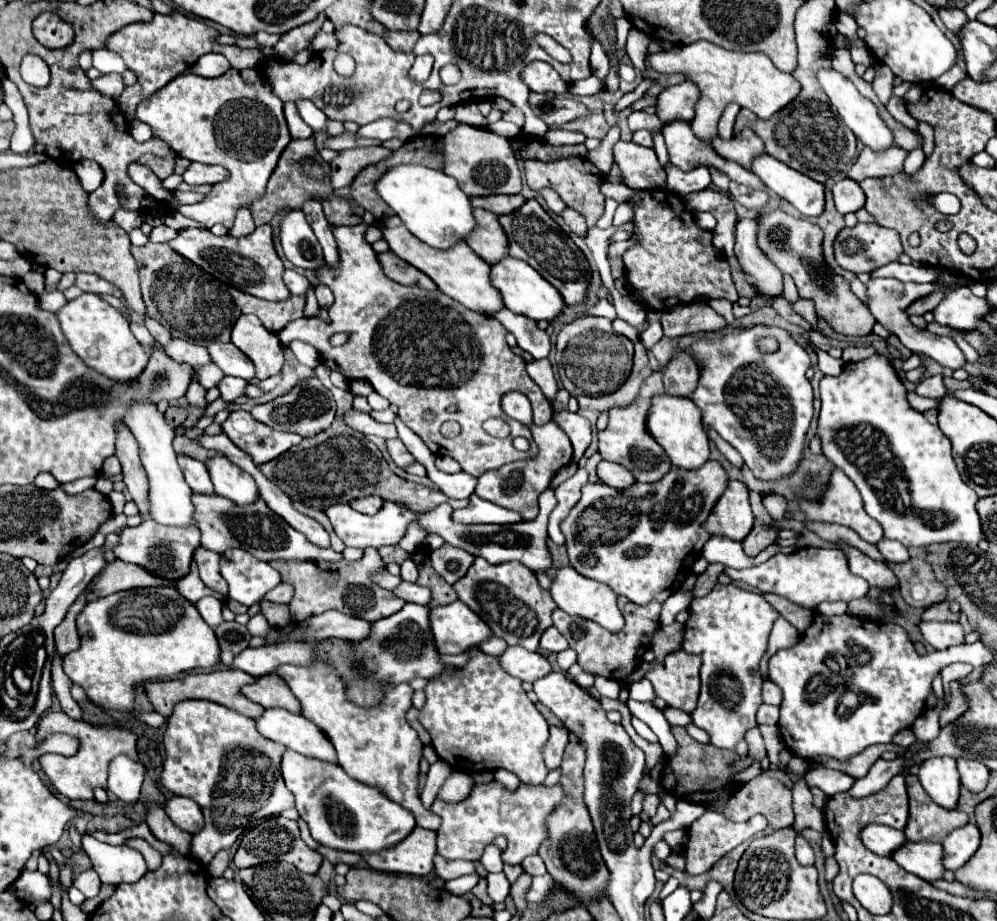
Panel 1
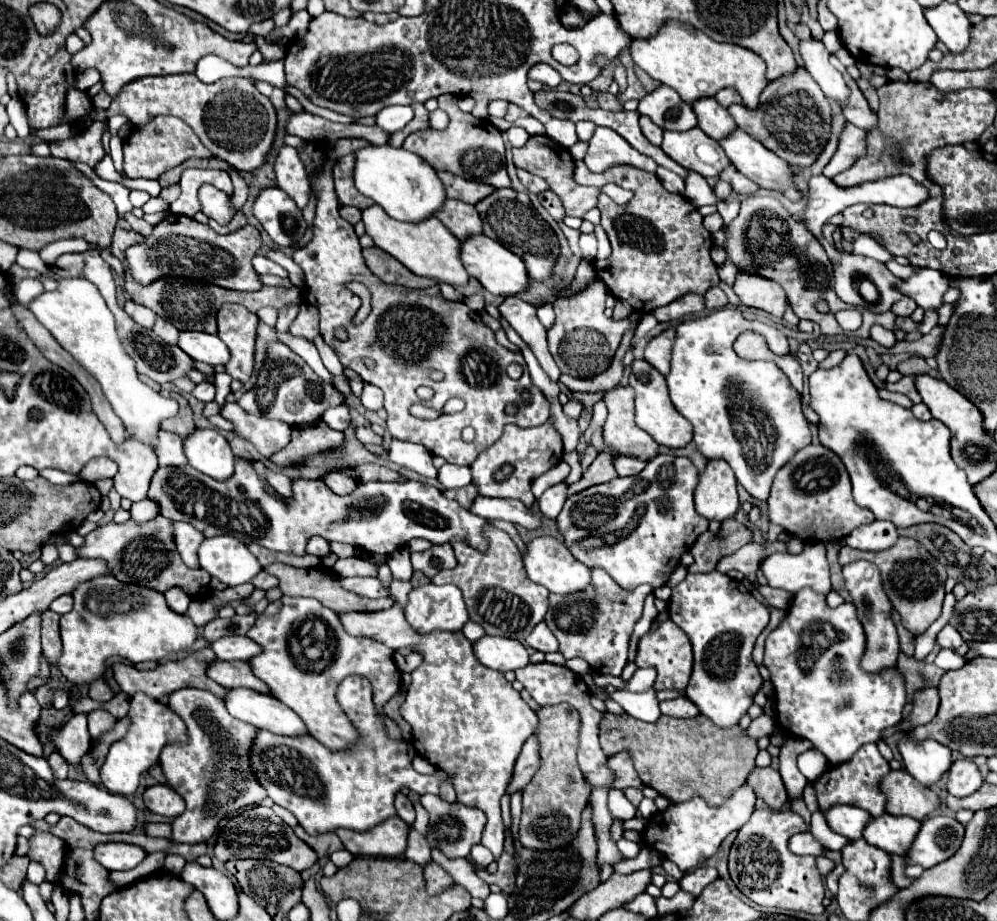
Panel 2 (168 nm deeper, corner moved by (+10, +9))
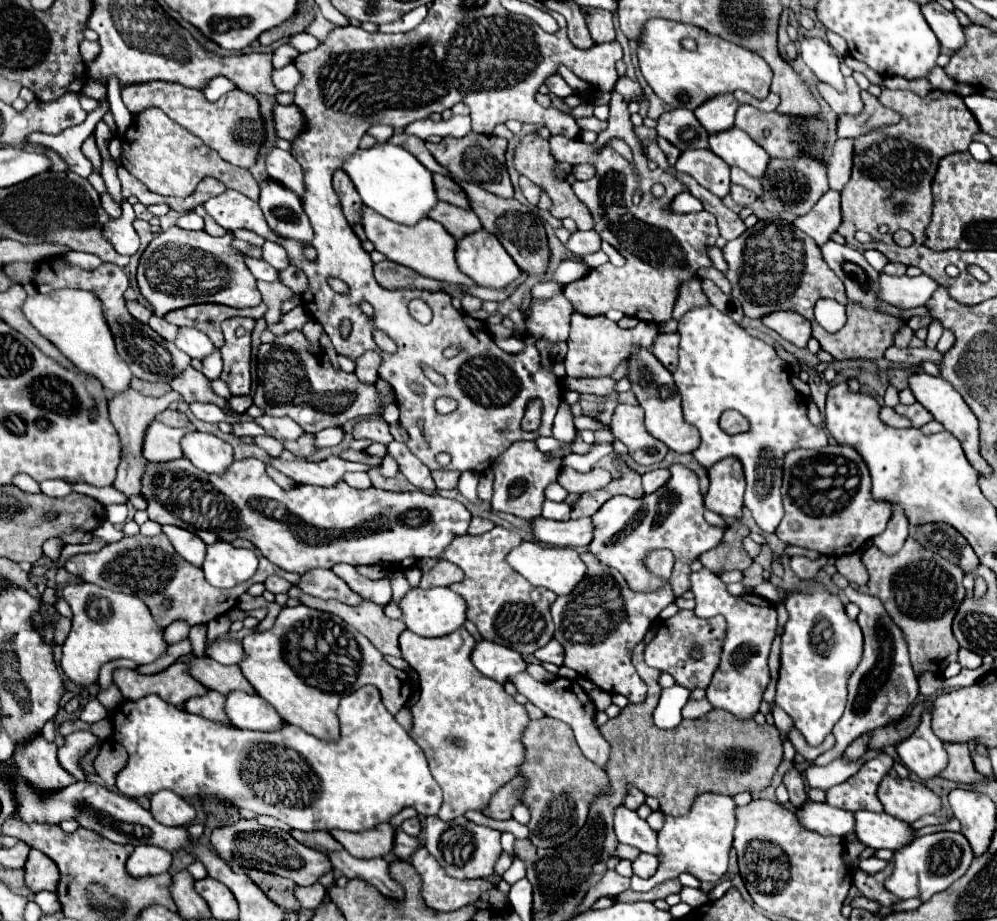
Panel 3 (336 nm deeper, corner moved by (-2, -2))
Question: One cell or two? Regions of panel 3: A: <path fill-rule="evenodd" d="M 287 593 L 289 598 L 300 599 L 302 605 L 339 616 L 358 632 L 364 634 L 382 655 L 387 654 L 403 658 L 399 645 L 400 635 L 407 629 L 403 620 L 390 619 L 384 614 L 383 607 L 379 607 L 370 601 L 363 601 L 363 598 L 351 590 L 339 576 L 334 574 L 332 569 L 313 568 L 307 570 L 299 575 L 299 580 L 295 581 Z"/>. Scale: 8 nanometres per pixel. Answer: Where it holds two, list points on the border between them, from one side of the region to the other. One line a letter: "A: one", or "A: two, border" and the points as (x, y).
A: two, border (292, 586), (309, 595), (337, 599), (350, 605), (362, 601)

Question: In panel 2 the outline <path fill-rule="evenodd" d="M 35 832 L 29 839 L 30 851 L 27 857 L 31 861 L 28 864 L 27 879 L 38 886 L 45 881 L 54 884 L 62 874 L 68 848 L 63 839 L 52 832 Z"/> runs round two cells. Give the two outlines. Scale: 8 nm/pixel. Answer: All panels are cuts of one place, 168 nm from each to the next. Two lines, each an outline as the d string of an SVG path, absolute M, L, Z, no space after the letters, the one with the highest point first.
M38 830L35 832L29 839L30 851L27 857L41 862L46 870L46 881L54 884L59 881L60 874L62 874L68 848L63 839L53 835L52 832Z
M37 860L29 861L27 869L27 879L29 881L33 881L38 886L40 886L42 882L45 882L46 870L44 865L42 865L41 862L38 862Z

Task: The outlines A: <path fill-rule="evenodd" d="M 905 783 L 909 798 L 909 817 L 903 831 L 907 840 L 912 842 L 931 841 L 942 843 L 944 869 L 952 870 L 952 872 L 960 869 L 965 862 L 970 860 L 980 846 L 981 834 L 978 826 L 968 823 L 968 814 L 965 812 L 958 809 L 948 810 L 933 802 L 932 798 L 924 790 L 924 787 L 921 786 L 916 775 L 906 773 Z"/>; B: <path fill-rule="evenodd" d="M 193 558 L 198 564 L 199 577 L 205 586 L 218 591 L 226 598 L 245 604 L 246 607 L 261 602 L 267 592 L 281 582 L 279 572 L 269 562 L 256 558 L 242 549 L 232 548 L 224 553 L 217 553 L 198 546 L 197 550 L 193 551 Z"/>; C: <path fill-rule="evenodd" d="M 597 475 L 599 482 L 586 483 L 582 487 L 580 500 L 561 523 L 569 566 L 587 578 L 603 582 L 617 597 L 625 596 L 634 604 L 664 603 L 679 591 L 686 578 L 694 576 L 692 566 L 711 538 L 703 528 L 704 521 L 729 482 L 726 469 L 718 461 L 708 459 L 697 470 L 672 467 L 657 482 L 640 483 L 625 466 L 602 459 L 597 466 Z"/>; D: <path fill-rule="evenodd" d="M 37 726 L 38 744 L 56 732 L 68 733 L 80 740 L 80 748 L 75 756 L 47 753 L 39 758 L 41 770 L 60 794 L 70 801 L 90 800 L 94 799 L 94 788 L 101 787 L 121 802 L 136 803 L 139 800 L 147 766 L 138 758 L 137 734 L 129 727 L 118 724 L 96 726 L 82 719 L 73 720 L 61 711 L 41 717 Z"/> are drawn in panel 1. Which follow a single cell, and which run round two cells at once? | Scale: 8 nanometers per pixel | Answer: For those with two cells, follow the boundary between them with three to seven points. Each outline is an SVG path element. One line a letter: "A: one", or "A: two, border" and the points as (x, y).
A: two, border (968, 823), (952, 829), (941, 842)
B: two, border (221, 553), (218, 568), (221, 577), (227, 584), (226, 597)
C: two, border (599, 482), (606, 483), (617, 489), (623, 489), (636, 482)
D: two, border (137, 758), (124, 753), (117, 754), (108, 764), (107, 788)

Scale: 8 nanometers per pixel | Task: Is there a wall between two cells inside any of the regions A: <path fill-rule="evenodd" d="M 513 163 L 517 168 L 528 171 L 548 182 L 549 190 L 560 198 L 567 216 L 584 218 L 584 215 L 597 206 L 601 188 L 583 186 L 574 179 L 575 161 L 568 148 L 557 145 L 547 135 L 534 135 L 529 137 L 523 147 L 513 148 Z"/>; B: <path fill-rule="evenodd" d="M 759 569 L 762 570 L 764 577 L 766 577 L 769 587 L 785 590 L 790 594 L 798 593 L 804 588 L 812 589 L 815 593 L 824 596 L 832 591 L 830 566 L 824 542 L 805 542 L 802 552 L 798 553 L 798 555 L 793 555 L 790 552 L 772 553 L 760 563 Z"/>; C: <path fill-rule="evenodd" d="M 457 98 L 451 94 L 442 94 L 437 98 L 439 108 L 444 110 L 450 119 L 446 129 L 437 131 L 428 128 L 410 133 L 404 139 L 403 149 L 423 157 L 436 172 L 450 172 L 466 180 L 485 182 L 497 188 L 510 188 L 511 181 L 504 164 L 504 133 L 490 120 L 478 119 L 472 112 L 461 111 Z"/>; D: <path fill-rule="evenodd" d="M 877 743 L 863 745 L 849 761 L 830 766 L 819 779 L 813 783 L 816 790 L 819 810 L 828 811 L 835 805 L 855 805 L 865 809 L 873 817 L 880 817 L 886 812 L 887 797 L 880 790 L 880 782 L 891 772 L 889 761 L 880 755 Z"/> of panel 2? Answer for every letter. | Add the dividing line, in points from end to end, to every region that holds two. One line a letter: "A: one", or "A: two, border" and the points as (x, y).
A: one
B: one
C: one
D: one

